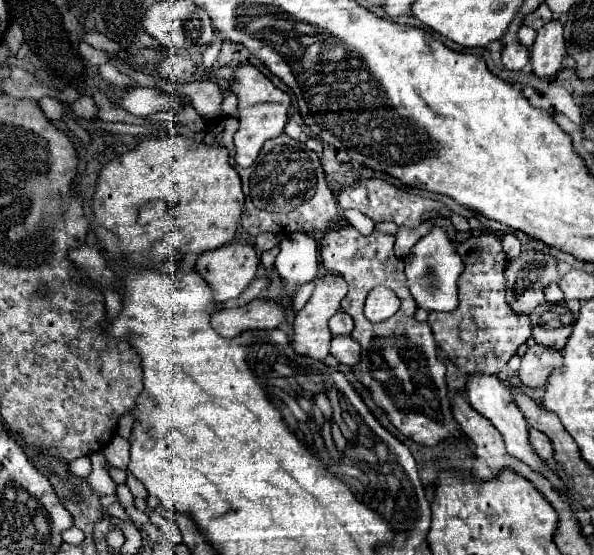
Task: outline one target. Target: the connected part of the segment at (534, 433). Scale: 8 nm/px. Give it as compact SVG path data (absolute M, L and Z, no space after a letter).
M529 427L529 443L533 447L533 451L543 459L543 461L551 461L553 459L553 449L551 449L551 441L537 429Z

